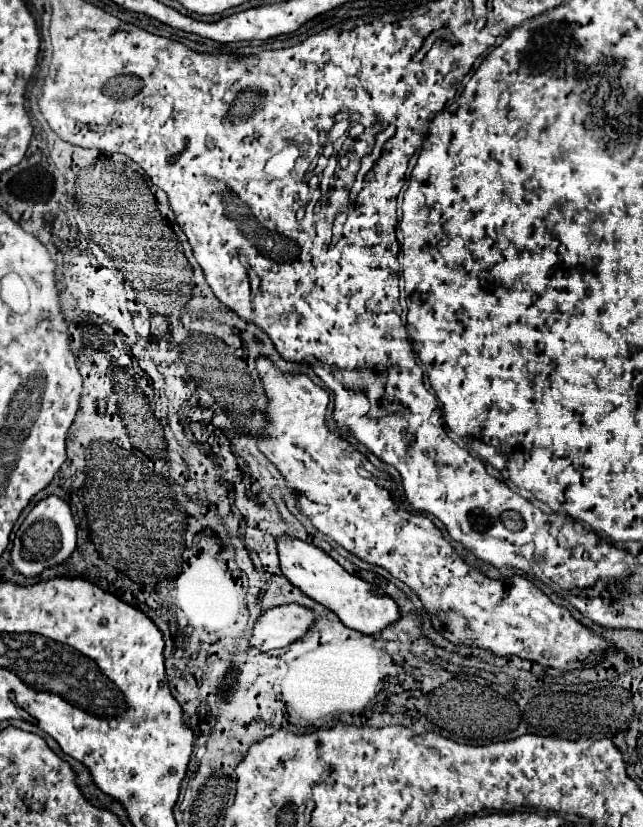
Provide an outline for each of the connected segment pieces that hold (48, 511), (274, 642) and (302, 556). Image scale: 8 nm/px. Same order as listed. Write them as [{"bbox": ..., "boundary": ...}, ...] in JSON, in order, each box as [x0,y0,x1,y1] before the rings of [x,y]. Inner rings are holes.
[{"bbox":[12,495,76,577],"boundary":[[[56,495],[42,499],[24,519],[12,541],[12,567],[24,577],[38,577],[42,571],[64,563],[76,549],[76,523],[66,501]]]},{"bbox":[250,603,316,651],"boundary":[[[298,603],[272,607],[256,621],[250,645],[256,647],[258,651],[286,647],[298,641],[302,635],[306,635],[314,621],[316,621],[314,611]]]},{"bbox":[278,537,400,635],"boundary":[[[278,537],[278,553],[280,567],[286,579],[300,591],[304,591],[308,597],[316,599],[318,603],[334,611],[346,627],[356,629],[364,635],[376,635],[400,619],[400,607],[390,595],[386,595],[380,587],[360,579],[358,575],[348,573],[322,549],[300,539]]]}]

